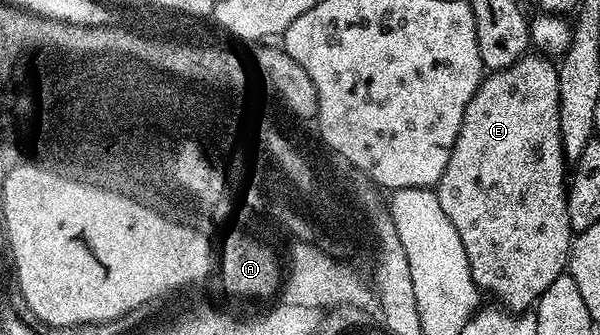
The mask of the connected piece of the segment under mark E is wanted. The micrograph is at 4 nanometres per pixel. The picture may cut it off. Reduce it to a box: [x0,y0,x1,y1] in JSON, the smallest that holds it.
[435,55,575,311]

